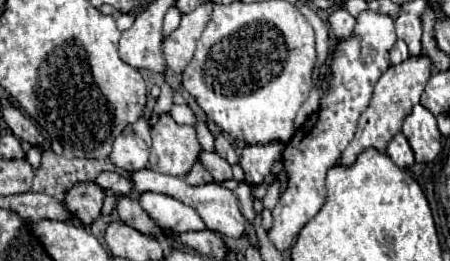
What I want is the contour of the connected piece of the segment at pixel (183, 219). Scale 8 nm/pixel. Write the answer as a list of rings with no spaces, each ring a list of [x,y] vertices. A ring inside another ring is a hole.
[[[142,192],[138,198],[140,206],[162,226],[172,232],[190,232],[190,230],[206,230],[204,220],[192,210],[192,206],[156,192]]]

